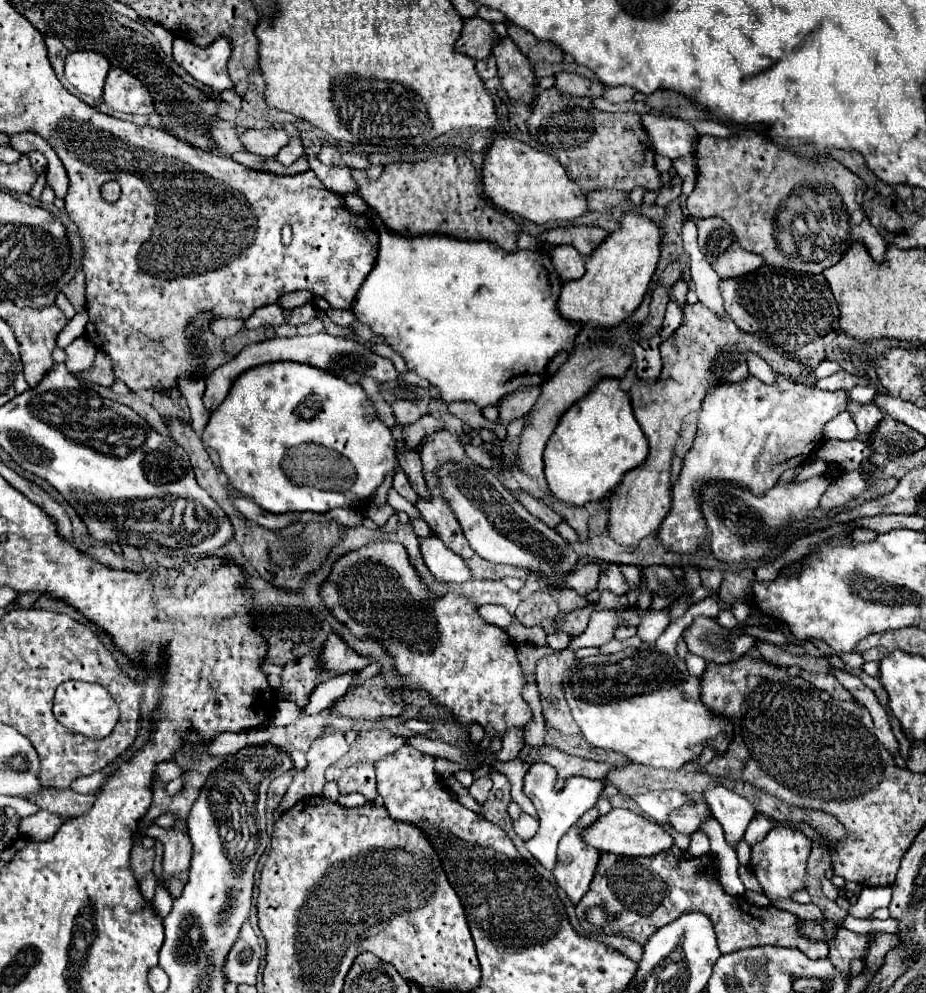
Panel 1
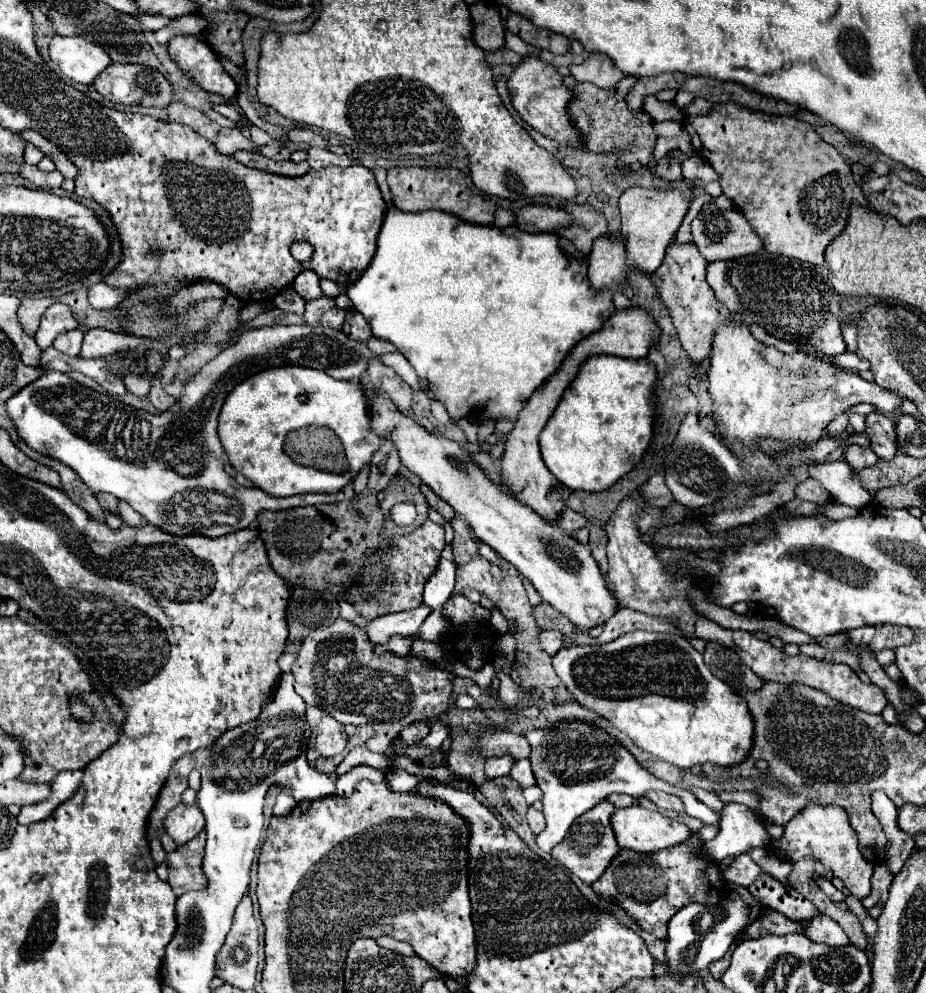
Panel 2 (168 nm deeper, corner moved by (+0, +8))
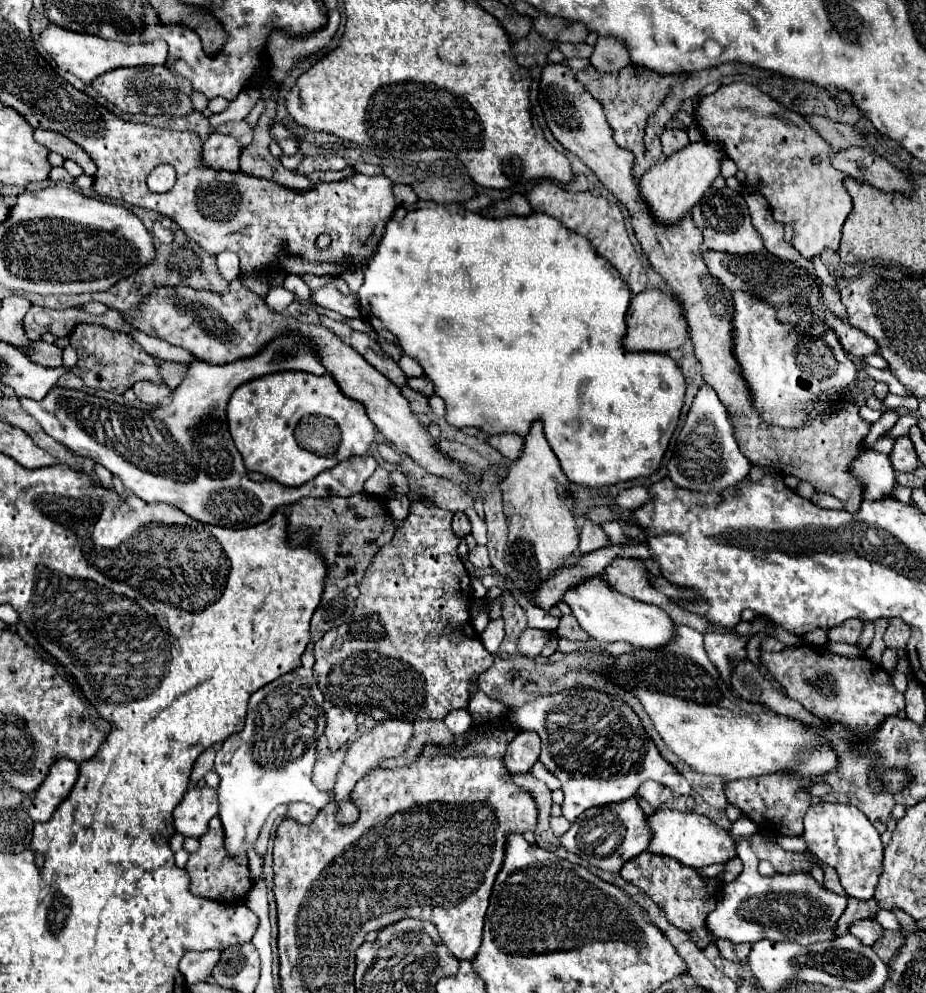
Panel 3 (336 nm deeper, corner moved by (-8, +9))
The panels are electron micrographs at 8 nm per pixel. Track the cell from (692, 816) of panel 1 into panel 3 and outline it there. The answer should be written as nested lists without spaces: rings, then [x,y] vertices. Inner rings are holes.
[[[647,781],[647,783],[643,783],[643,785],[639,787],[637,795],[639,795],[641,799],[649,801],[649,803],[657,809],[657,807],[659,807],[659,805],[663,805],[663,803],[673,795],[673,793],[671,793],[671,789],[663,787],[663,785],[655,783],[655,781]]]

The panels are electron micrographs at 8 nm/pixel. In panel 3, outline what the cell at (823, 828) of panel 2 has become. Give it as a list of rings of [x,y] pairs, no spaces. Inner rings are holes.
[[[841,803],[811,805],[805,813],[803,839],[811,853],[815,853],[825,865],[839,873],[839,881],[849,897],[861,901],[873,897],[883,869],[883,843],[879,831],[857,807]]]

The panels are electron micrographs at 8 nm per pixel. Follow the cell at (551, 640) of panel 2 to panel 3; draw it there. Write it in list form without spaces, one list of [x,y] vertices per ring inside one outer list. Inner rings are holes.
[[[525,629],[517,641],[517,655],[533,659],[541,653],[543,645],[547,643],[547,631],[543,629]]]

